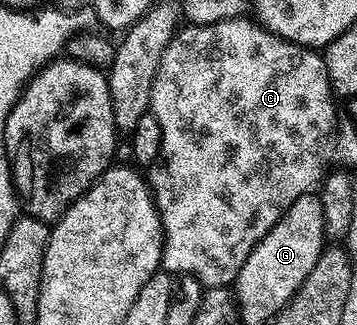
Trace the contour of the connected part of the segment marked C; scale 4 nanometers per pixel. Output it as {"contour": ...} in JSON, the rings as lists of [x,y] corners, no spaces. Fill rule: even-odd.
{"contour":[[[238,16],[232,18],[230,21],[216,22],[211,25],[194,25],[190,23],[185,27],[179,28],[178,32],[174,34],[172,43],[168,43],[168,47],[164,51],[164,59],[156,71],[156,79],[152,83],[152,95],[150,96],[150,112],[156,115],[156,119],[160,123],[160,131],[162,132],[160,155],[148,169],[148,184],[151,193],[154,195],[154,205],[158,208],[158,217],[162,220],[161,268],[171,275],[195,277],[206,289],[233,286],[240,275],[240,267],[244,267],[244,261],[248,259],[248,255],[256,247],[256,243],[260,239],[264,239],[264,235],[268,235],[268,231],[272,231],[272,227],[287,213],[292,207],[292,203],[296,203],[296,199],[300,199],[300,195],[304,195],[305,193],[319,188],[320,182],[328,169],[328,166],[326,166],[326,149],[328,153],[338,124],[339,106],[336,104],[336,94],[328,79],[328,67],[326,66],[325,56],[323,56],[321,52],[315,51],[313,48],[304,45],[293,45],[291,41],[286,41],[283,37],[277,37],[275,33],[270,33],[267,29],[263,29],[261,25],[255,23],[253,20],[250,20],[251,22],[246,20],[247,18],[245,16]]]}

